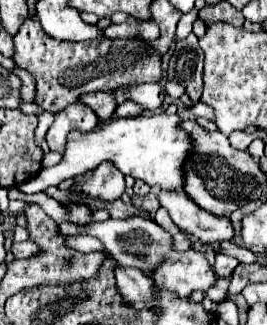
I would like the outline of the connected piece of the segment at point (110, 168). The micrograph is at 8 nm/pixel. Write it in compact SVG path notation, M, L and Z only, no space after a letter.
M101 162L95 168L93 178L75 186L73 190L81 190L91 198L117 200L125 192L125 176L121 174L121 170L117 170L117 166L113 166L113 162Z

